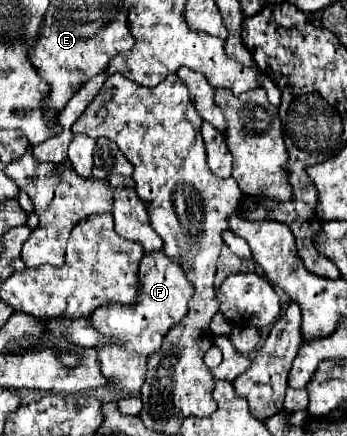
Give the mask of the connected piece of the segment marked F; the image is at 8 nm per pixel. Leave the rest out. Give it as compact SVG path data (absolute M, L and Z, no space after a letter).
M163 251L145 255L139 265L139 293L135 305L109 303L99 307L91 315L93 327L107 339L105 345L97 345L101 373L107 377L107 387L117 399L133 397L141 391L145 381L147 359L159 351L167 331L187 315L187 303L191 299L191 283L183 275L179 263L165 259Z

